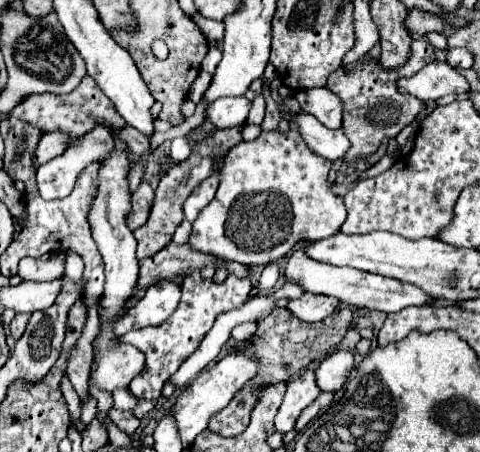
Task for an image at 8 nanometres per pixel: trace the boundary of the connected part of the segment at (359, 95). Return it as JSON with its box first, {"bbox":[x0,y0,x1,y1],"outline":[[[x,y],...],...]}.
{"bbox":[326,40,434,164],"outline":[[[412,40],[406,66],[402,64],[398,68],[384,68],[380,60],[372,58],[366,62],[358,62],[352,70],[342,68],[330,74],[326,86],[344,100],[342,130],[350,140],[350,150],[344,156],[344,164],[354,164],[360,158],[374,154],[384,138],[398,136],[398,132],[426,108],[426,104],[412,94],[400,94],[396,82],[398,78],[412,78],[418,70],[434,60],[434,48],[426,40]]]}

